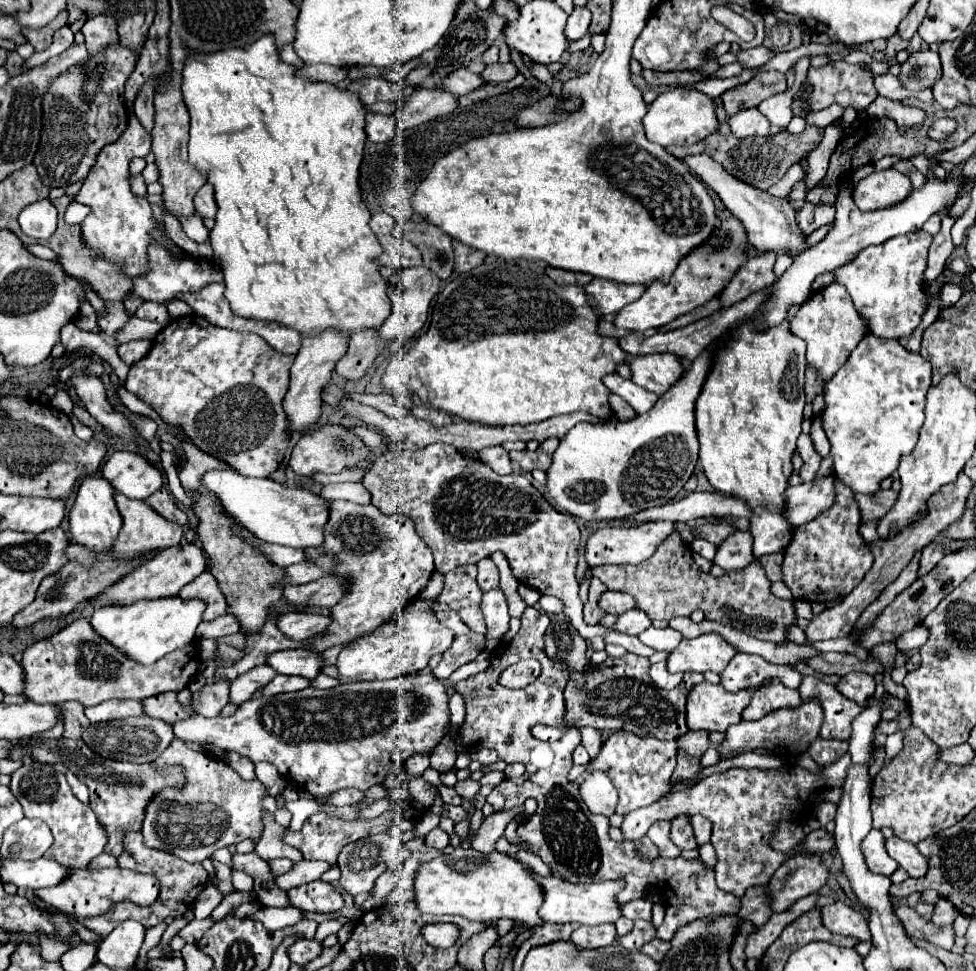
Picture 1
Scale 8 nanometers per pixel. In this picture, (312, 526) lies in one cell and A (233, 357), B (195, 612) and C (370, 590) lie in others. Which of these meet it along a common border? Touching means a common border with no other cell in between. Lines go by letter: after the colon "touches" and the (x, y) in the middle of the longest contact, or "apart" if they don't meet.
A: touches (249, 476)
B: apart
C: touches (323, 530)

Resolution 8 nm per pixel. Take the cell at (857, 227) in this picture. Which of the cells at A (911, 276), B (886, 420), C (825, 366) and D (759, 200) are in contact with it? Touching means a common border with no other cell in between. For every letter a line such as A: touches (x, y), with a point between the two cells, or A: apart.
A: touches (875, 245)
B: apart
C: touches (806, 299)
D: touches (801, 252)

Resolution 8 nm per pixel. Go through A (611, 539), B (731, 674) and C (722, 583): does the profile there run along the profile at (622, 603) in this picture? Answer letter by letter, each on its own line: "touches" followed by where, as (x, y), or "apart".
A: apart
B: apart
C: touches (625, 592)

